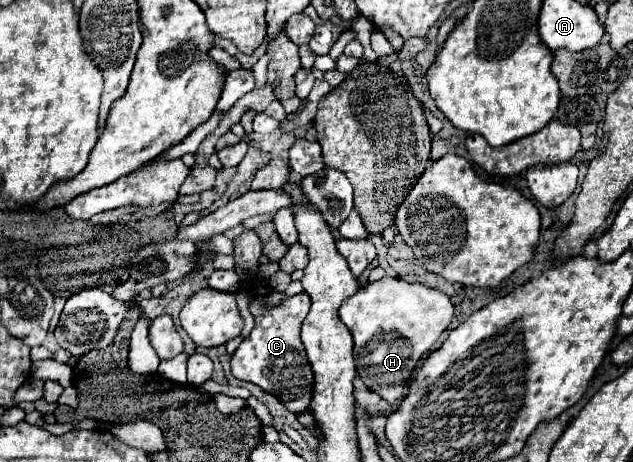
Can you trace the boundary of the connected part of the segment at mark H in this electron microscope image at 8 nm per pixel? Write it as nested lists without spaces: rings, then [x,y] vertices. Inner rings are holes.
[[[383,277],[359,287],[357,293],[341,305],[339,317],[355,341],[353,355],[357,375],[367,389],[377,391],[383,399],[395,403],[407,395],[419,359],[431,349],[455,315],[451,299],[445,293],[429,289],[421,283]]]

